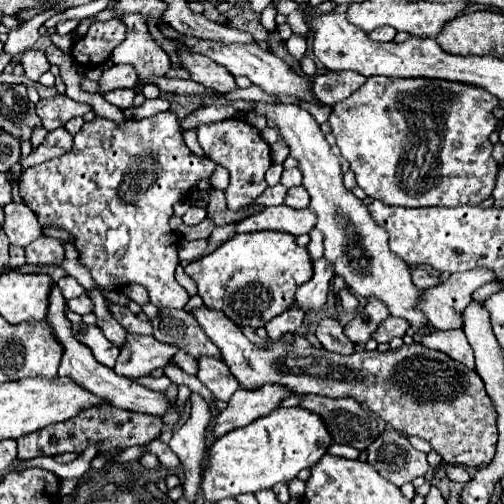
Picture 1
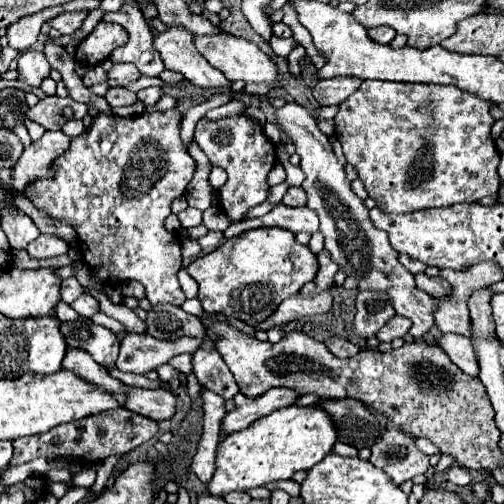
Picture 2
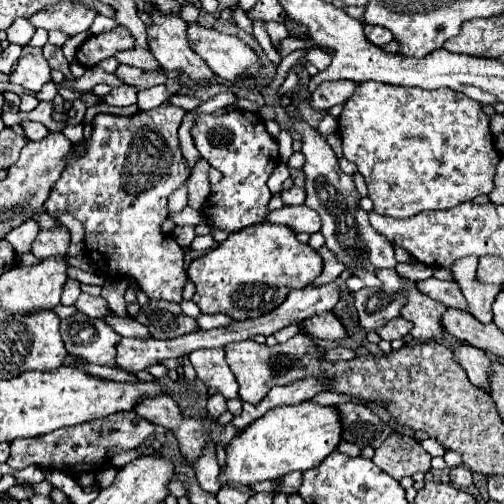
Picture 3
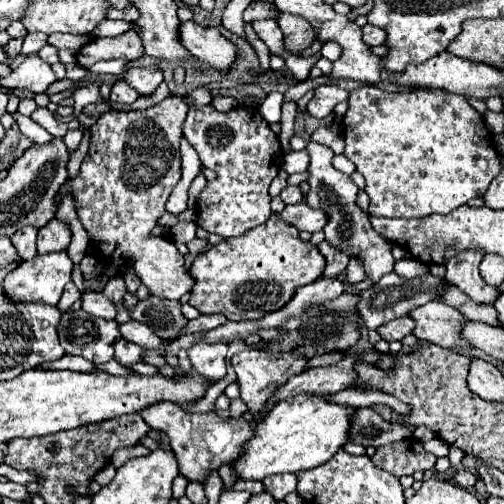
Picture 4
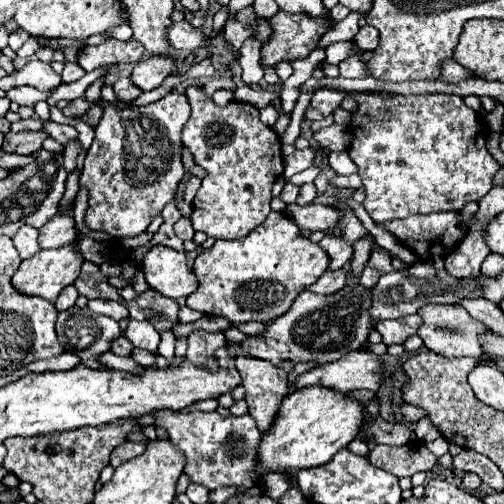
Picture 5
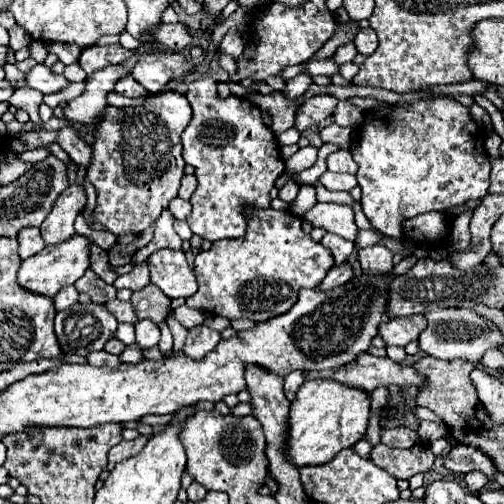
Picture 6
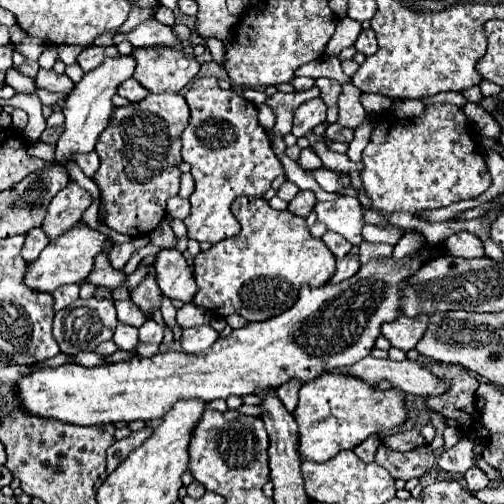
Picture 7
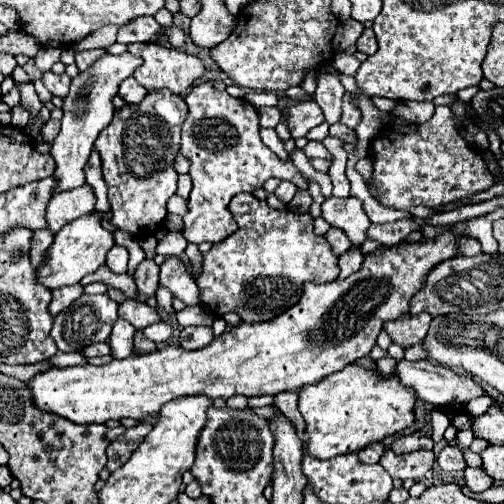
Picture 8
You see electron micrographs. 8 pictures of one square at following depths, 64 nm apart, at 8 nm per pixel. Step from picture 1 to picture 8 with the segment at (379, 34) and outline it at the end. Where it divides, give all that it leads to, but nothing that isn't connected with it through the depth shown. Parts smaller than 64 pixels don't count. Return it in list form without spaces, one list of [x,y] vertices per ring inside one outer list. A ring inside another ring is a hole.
[[[366,28],[366,30],[362,32],[362,36],[360,36],[358,42],[356,42],[356,48],[358,48],[360,52],[364,52],[366,56],[376,54],[378,44],[376,44],[376,36],[374,36],[374,30],[372,30],[372,28]]]

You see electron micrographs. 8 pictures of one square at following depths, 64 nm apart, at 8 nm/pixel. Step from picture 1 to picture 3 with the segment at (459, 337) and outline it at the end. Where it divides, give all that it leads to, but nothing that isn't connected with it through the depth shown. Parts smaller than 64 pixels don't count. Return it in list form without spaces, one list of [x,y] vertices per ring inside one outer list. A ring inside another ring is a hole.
[[[456,342],[450,348],[452,348],[452,356],[456,356],[456,362],[466,370],[470,382],[488,392],[490,360],[486,358],[486,352],[482,352],[480,348],[472,348],[472,344],[464,344],[464,342]]]

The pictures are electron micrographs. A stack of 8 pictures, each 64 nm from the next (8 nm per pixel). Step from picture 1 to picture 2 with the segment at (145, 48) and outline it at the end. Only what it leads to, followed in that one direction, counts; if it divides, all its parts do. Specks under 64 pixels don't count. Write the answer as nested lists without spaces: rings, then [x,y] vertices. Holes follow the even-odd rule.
[[[124,2],[116,12],[106,12],[103,20],[128,30],[128,42],[114,50],[114,62],[132,62],[142,76],[160,76],[164,72],[164,62],[152,44],[154,36],[142,12],[132,2]]]

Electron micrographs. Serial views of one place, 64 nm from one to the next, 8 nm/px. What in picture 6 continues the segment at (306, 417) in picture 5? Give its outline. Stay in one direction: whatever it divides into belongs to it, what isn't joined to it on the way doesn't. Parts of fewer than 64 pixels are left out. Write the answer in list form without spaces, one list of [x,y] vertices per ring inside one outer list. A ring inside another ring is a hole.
[[[310,380],[300,386],[300,392],[296,392],[296,400],[290,402],[290,414],[288,414],[288,432],[284,442],[284,454],[286,460],[292,466],[316,466],[330,462],[340,450],[354,446],[366,432],[370,420],[370,398],[364,390],[348,388],[332,380]]]

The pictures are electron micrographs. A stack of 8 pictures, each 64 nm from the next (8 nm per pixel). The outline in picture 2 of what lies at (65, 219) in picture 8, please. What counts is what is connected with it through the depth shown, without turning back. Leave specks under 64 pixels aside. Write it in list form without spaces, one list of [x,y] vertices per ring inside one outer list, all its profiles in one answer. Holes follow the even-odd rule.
[[[40,234],[34,242],[28,244],[28,254],[32,258],[54,258],[54,256],[62,256],[68,252],[68,242],[64,242],[62,238],[56,238],[56,236],[46,236],[46,234]]]

